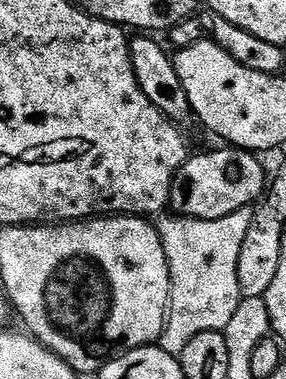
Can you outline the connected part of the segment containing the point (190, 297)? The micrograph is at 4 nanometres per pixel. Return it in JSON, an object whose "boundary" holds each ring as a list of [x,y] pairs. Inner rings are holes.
{"boundary":[[[245,207],[228,217],[220,217],[216,221],[188,219],[173,213],[162,217],[167,217],[167,219],[157,220],[158,236],[164,245],[164,253],[170,270],[170,310],[166,312],[166,327],[162,331],[160,340],[162,350],[167,351],[169,355],[175,357],[182,355],[184,345],[188,345],[188,341],[192,341],[196,333],[225,331],[229,321],[235,316],[237,306],[243,299],[240,283],[237,281],[237,261],[254,213],[254,207]]]}

